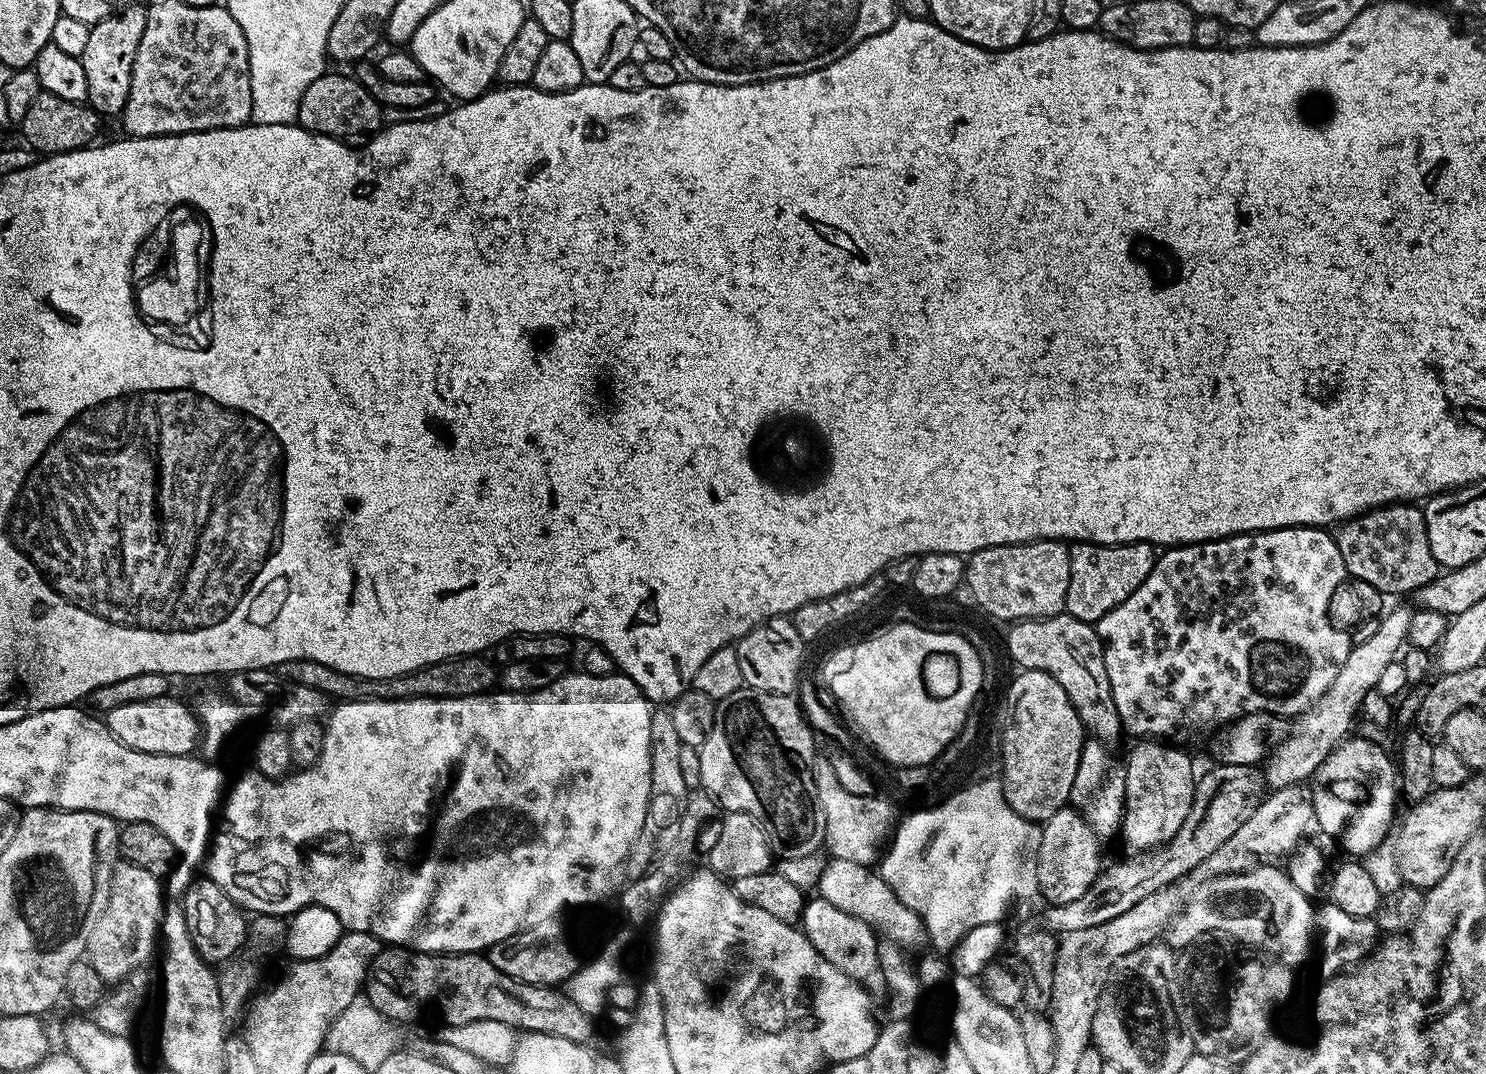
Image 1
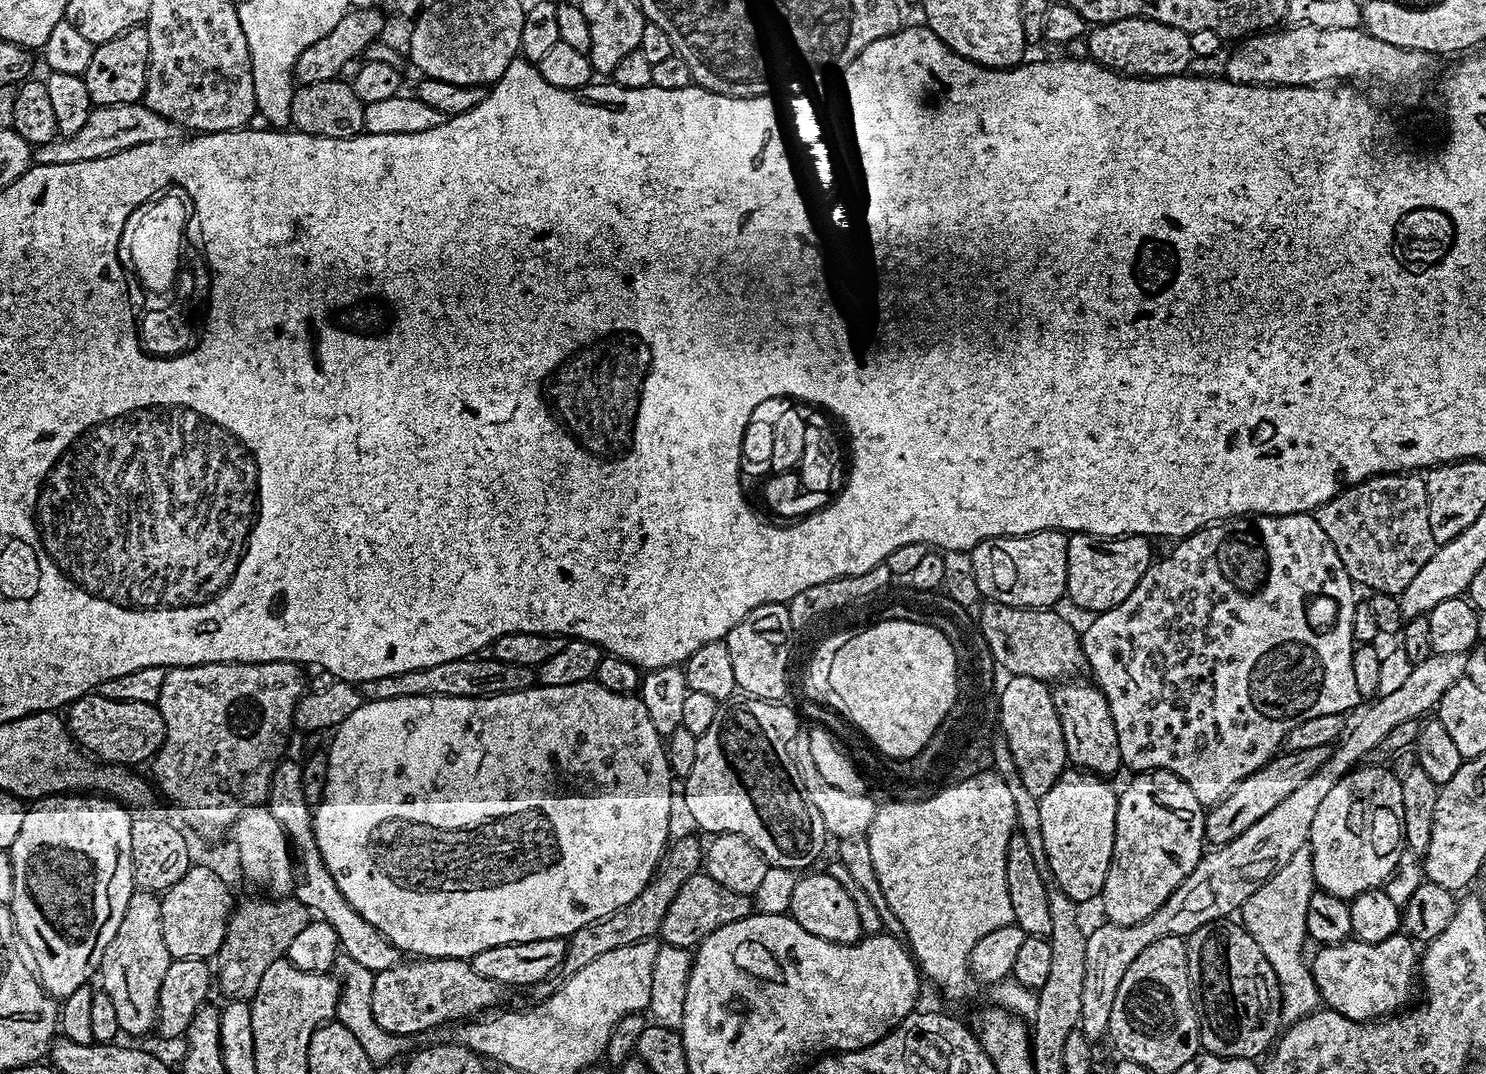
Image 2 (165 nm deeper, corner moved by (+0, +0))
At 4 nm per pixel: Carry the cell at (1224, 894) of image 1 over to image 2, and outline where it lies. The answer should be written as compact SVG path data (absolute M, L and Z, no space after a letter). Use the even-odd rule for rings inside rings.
M1407 934L1373 944L1349 938L1319 951L1320 960L1311 961L1310 967L1320 999L1331 1011L1351 1020L1378 1020L1401 1011L1412 996L1412 983L1418 980L1418 944Z

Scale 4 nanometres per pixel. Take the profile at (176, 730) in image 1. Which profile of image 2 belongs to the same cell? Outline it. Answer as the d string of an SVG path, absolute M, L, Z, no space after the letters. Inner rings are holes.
M99 694L80 696L66 709L66 727L75 743L97 761L117 766L133 766L151 761L164 744L164 723L159 707L146 702L118 702L102 698Z

